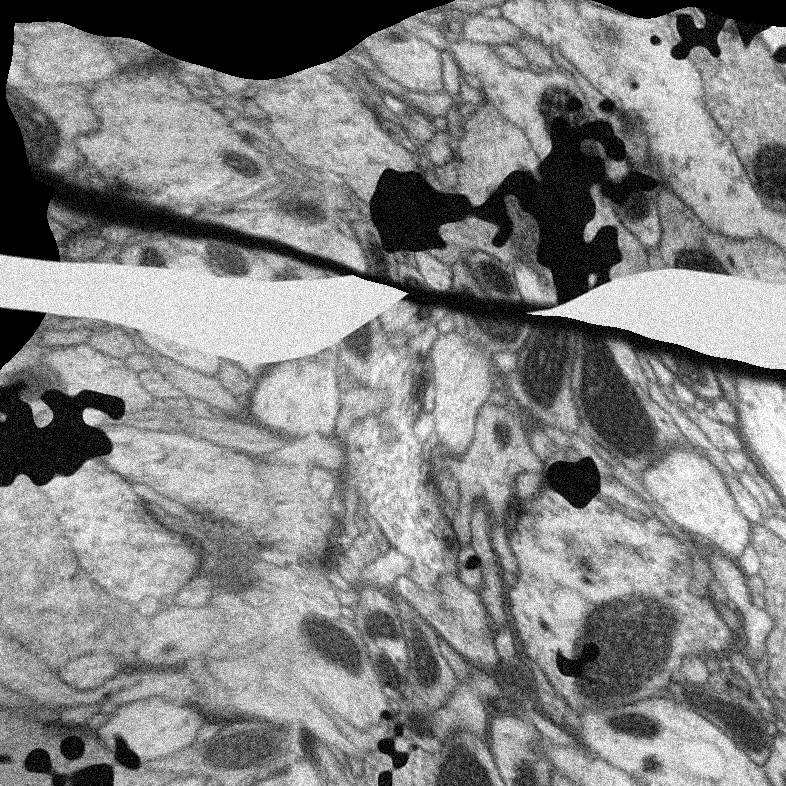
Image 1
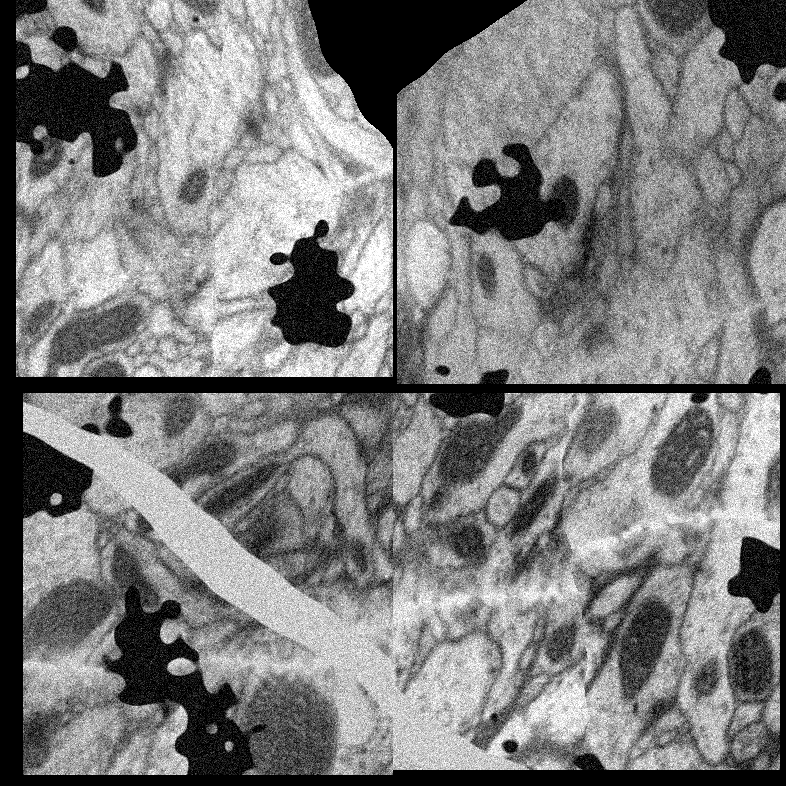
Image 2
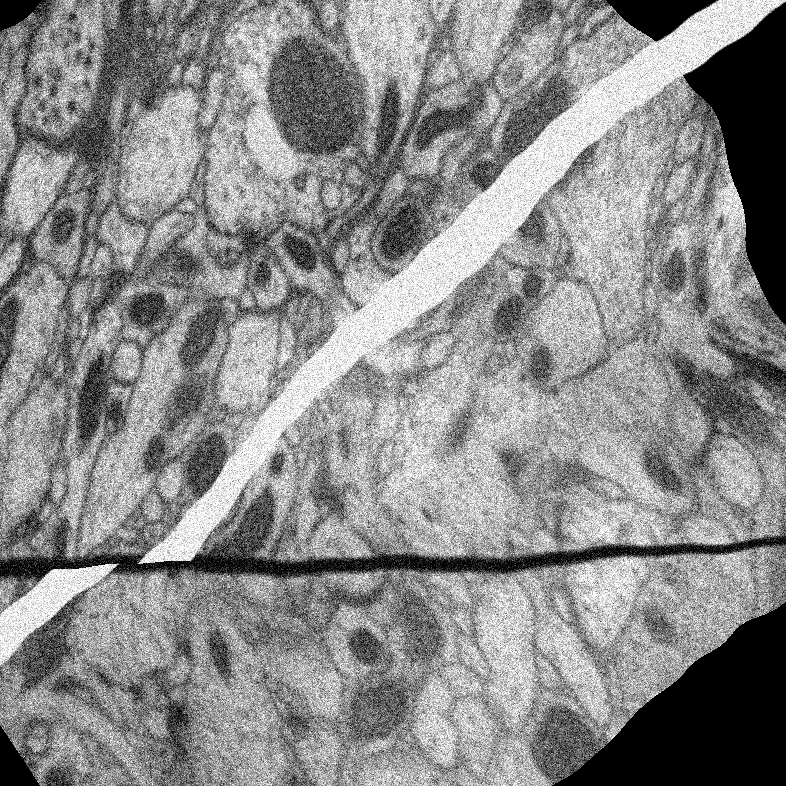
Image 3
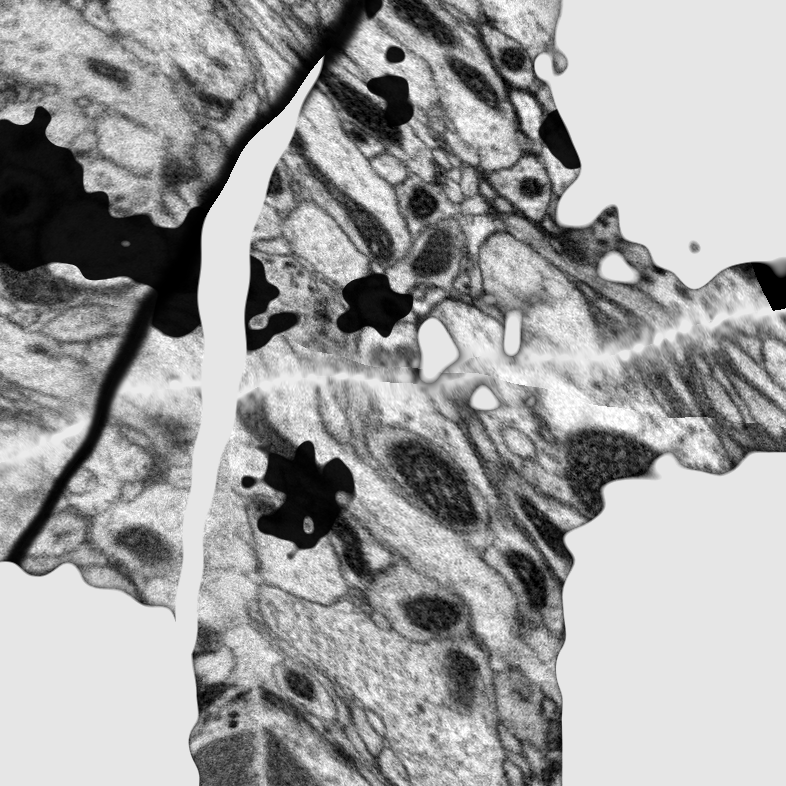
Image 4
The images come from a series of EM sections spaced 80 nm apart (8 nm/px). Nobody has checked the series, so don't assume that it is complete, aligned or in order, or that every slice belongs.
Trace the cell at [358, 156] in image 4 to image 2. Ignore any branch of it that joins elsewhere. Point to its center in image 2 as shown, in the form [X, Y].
[477, 457]

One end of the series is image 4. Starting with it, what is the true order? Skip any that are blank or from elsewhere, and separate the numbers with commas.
4, 3, 2, 1

